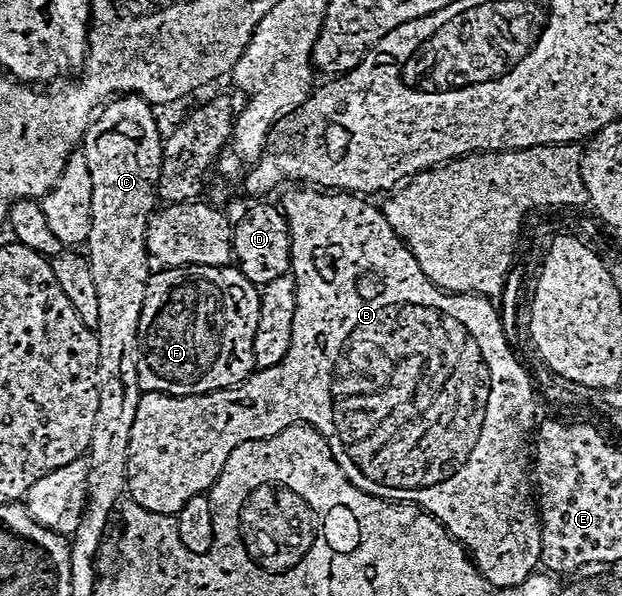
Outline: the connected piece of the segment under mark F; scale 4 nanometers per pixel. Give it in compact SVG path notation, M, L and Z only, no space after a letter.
M186 264L180 268L163 266L152 271L145 290L144 305L141 306L139 337L137 340L137 382L140 393L164 392L170 396L200 396L206 392L216 392L222 388L234 388L243 383L252 372L256 371L253 358L253 334L257 334L257 318L259 317L260 289L245 274L241 274L235 266L201 266Z

